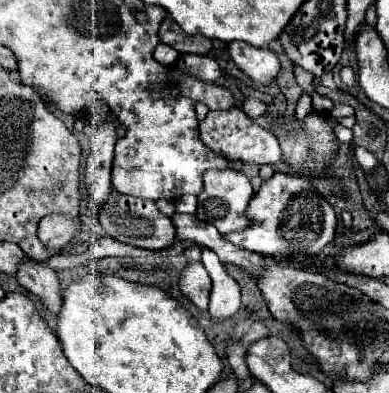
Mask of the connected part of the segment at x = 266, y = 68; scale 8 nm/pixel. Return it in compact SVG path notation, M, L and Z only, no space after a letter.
M227 43L229 55L235 65L257 83L271 83L279 73L279 59L267 47L251 47L249 43Z

